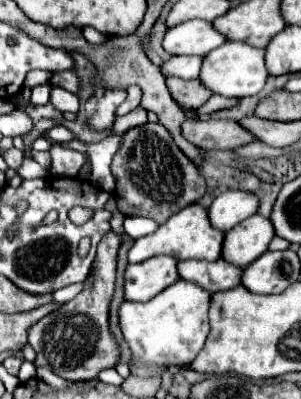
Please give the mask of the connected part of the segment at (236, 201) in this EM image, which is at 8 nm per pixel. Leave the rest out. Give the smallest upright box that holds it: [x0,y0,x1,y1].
[208,191,258,231]

